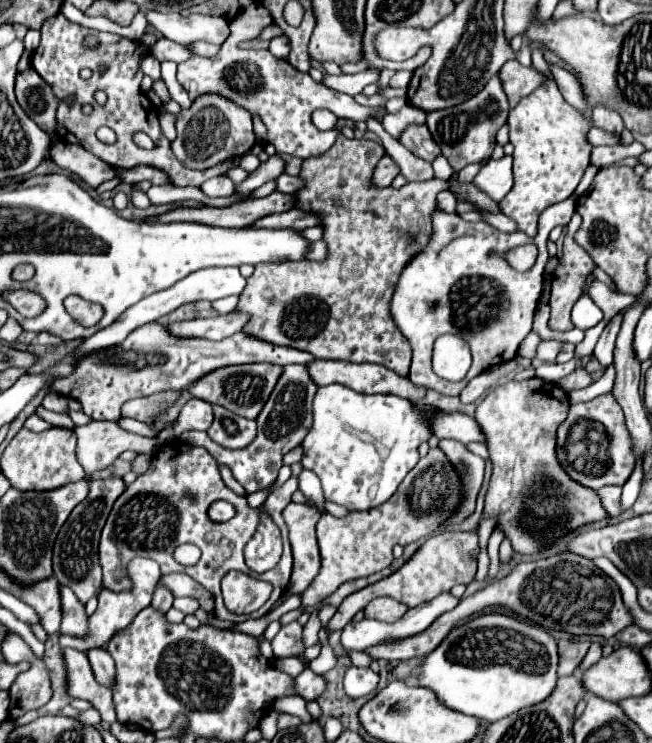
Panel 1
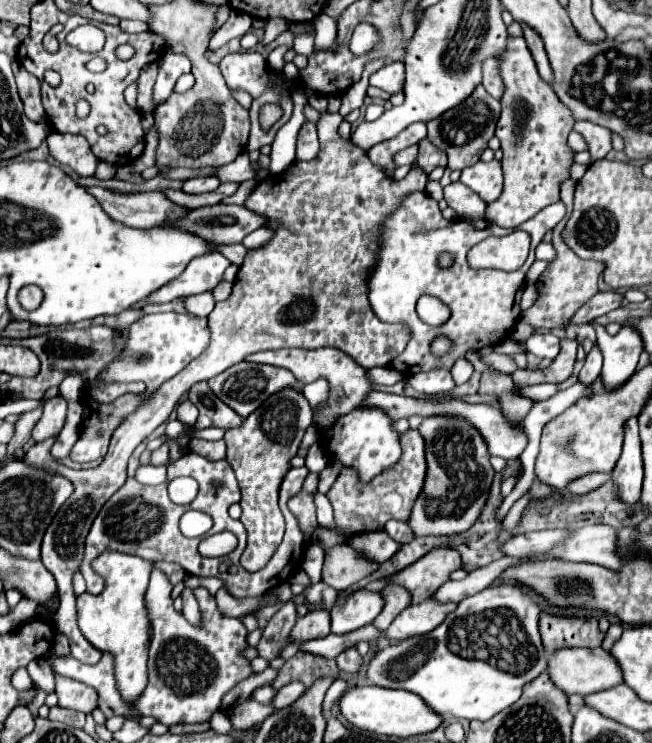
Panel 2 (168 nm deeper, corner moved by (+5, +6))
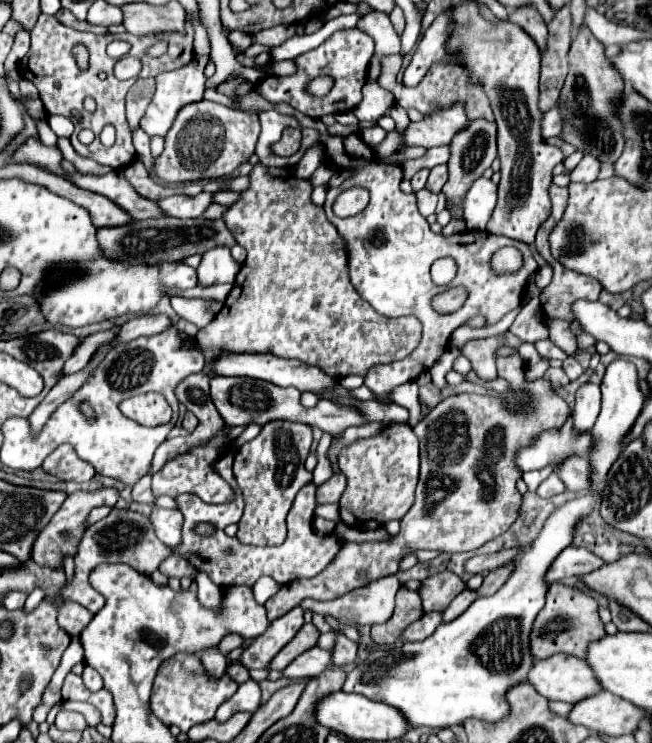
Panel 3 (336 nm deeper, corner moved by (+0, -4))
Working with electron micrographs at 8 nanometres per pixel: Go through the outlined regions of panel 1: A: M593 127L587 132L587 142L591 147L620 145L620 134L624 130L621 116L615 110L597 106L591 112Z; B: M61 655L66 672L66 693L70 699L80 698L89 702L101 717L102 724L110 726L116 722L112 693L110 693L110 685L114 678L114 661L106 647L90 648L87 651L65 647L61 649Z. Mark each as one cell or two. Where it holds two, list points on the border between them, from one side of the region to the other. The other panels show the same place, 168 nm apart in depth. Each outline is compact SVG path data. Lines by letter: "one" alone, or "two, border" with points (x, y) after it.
A: two, border (593, 127), (596, 126), (610, 135), (619, 137)
B: two, border (86, 651), (85, 657), (92, 675), (102, 685), (109, 687)

